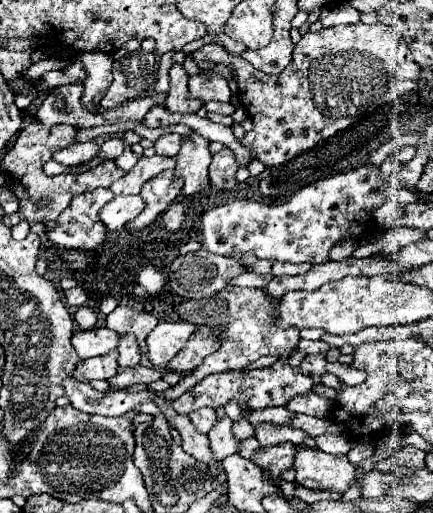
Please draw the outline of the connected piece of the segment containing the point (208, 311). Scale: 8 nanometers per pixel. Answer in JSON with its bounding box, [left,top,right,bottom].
[162,285,298,399]

